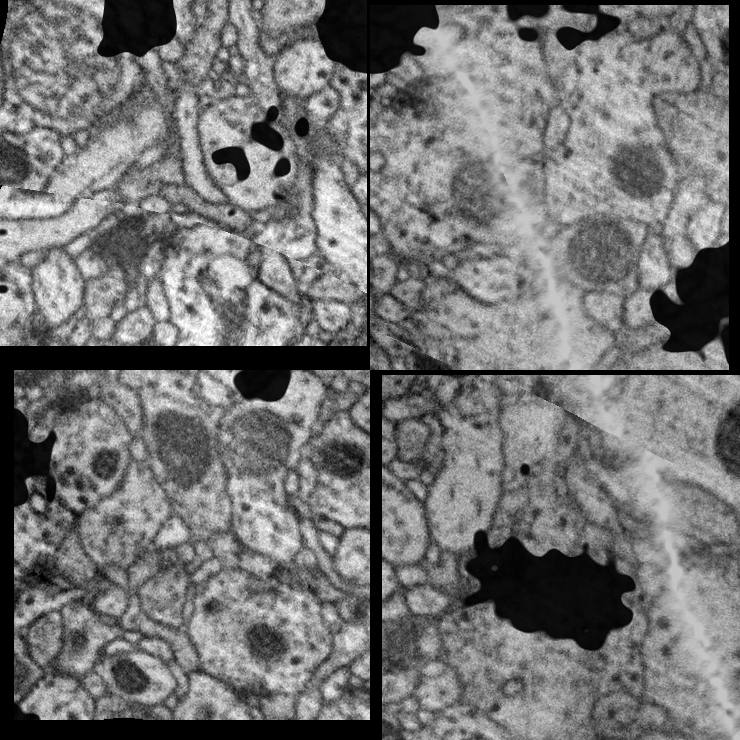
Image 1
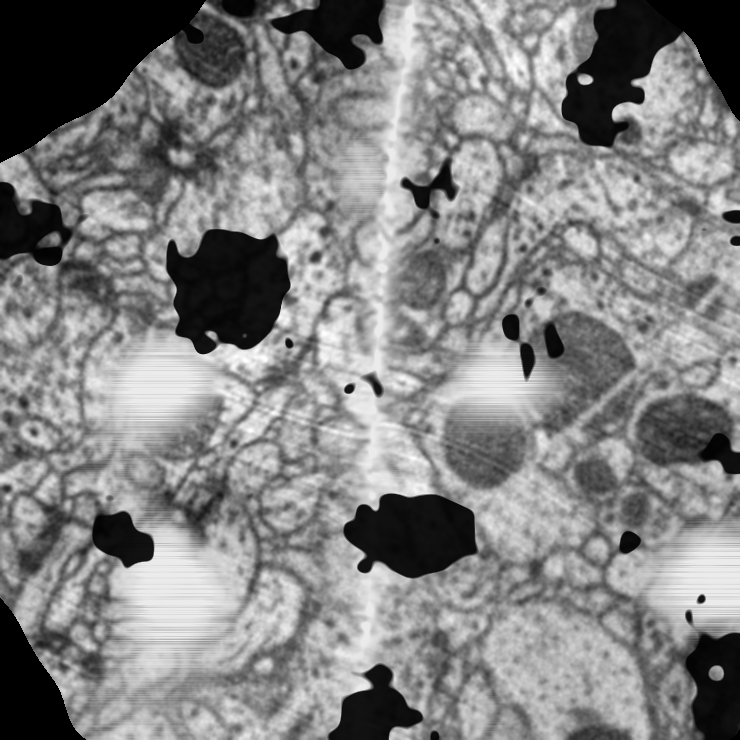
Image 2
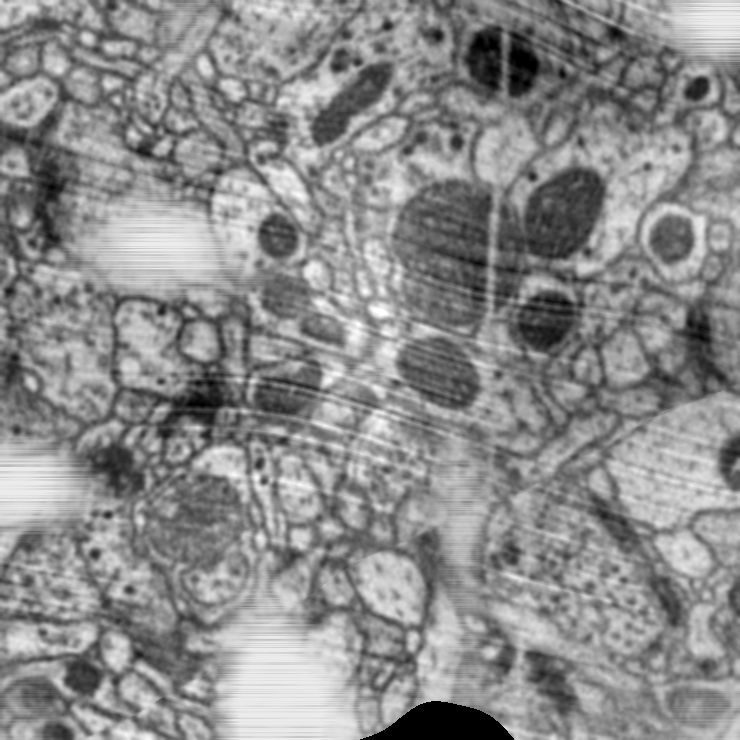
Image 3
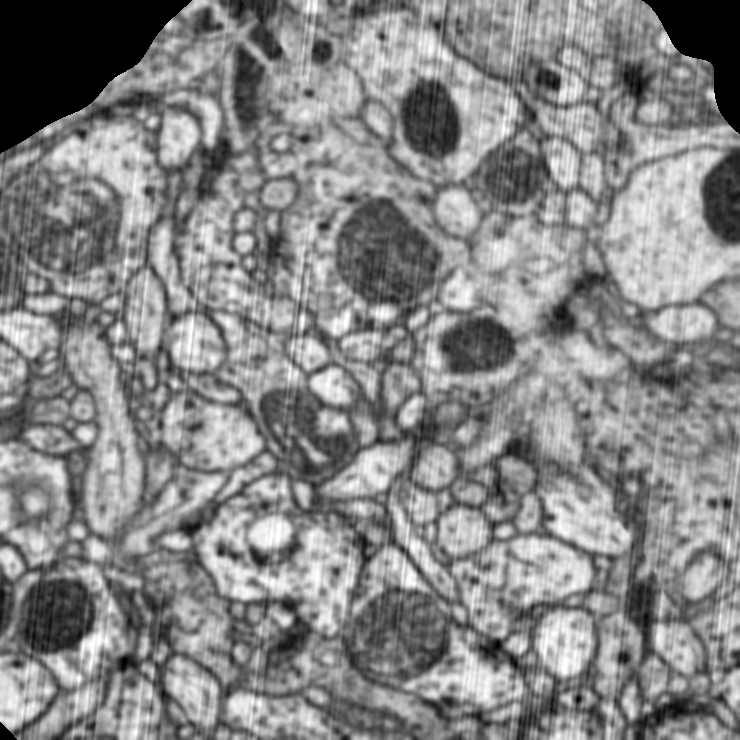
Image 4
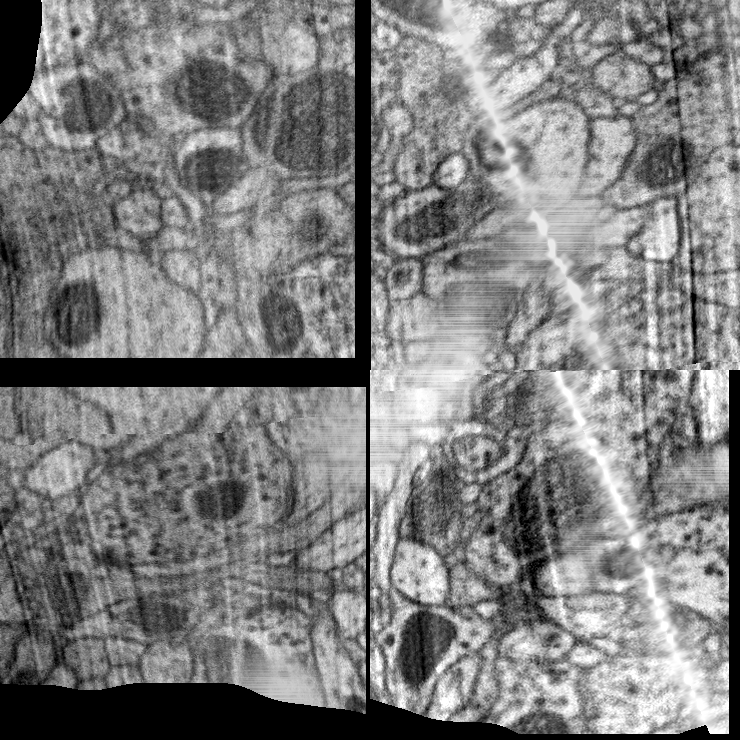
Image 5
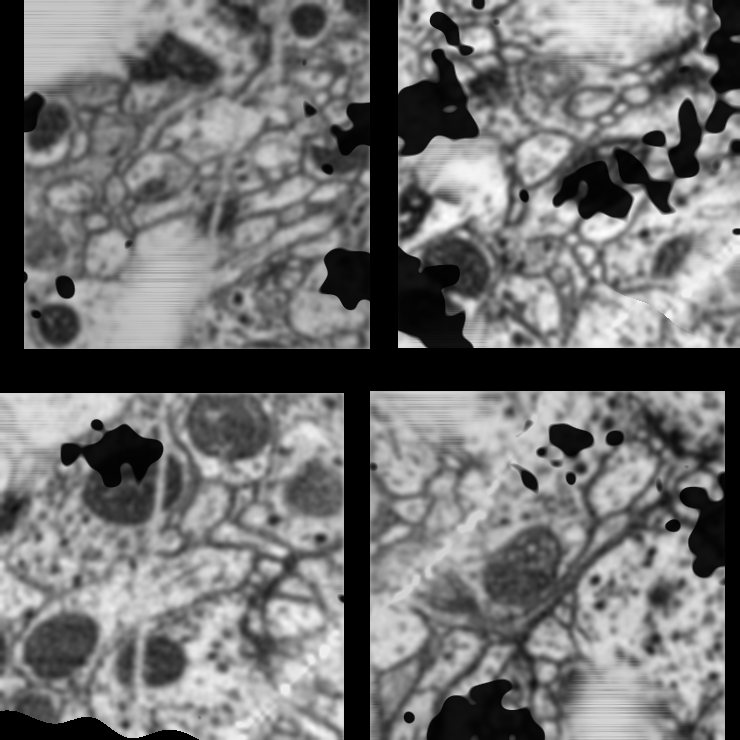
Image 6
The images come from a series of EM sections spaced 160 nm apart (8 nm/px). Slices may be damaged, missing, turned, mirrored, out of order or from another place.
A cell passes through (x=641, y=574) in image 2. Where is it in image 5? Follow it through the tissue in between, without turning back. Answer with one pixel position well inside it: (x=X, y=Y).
(x=136, y=213)

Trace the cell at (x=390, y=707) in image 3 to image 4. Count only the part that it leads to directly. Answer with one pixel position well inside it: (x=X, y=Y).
(x=676, y=643)

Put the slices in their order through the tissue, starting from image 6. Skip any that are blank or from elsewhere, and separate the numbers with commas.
6, 5, 3, 2, 4, 1

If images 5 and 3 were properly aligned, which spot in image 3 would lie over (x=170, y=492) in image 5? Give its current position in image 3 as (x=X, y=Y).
(x=602, y=568)

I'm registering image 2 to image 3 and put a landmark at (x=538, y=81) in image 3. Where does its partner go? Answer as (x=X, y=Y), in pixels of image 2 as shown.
(x=725, y=329)

